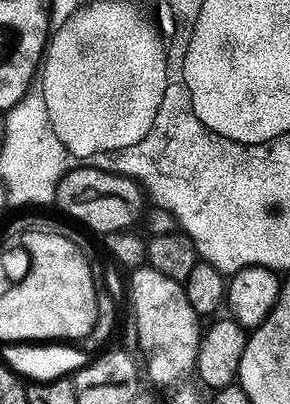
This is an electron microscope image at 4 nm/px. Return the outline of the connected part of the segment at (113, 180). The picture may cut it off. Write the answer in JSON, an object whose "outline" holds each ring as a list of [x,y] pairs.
{"outline":[[[80,166],[59,180],[55,206],[70,214],[75,221],[82,222],[87,229],[98,230],[98,235],[104,236],[116,230],[136,227],[140,218],[142,221],[141,194],[143,196],[142,187],[123,174],[96,170],[94,166]]]}

